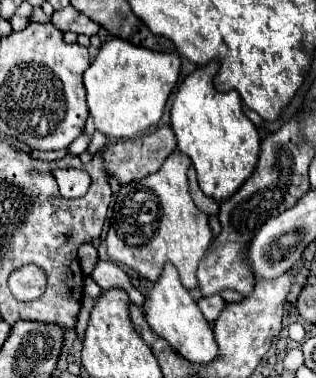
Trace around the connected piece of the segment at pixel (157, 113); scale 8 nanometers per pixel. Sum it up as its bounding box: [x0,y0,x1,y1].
[83,38,181,140]

